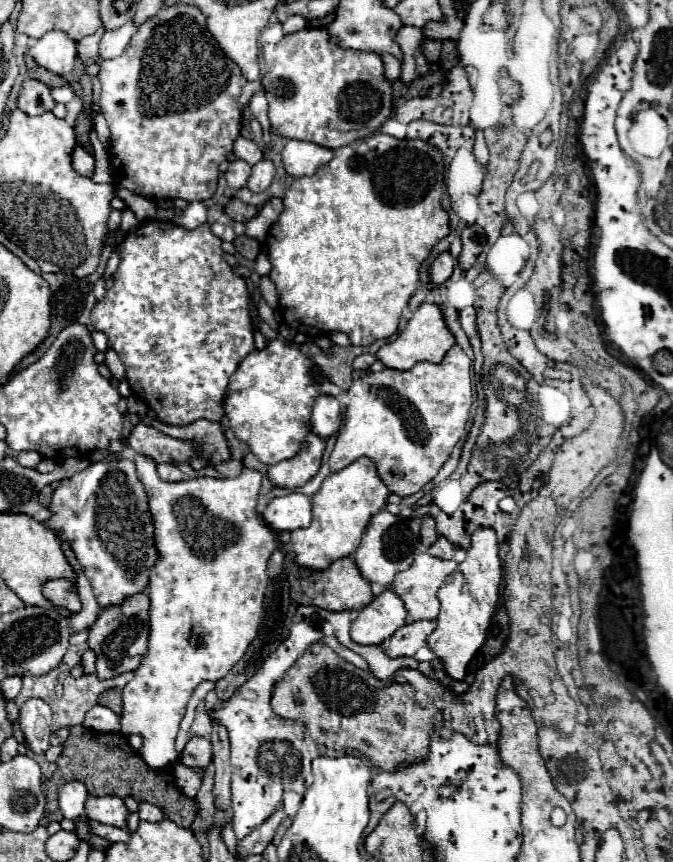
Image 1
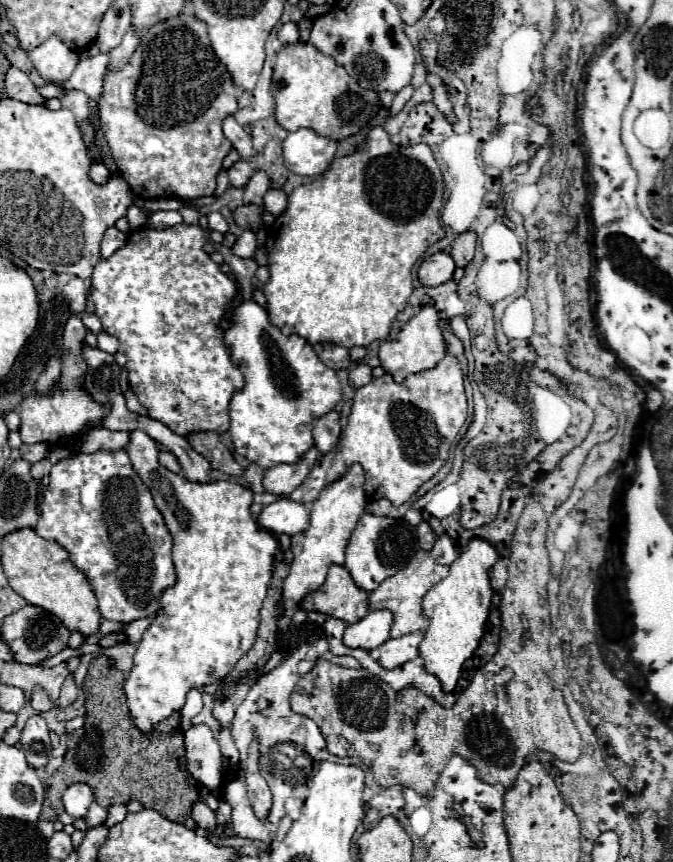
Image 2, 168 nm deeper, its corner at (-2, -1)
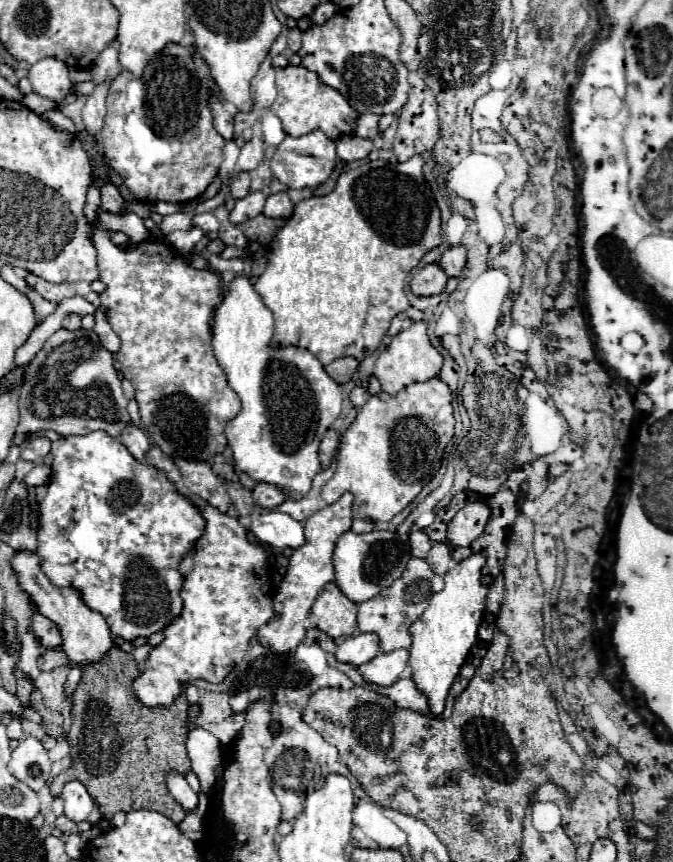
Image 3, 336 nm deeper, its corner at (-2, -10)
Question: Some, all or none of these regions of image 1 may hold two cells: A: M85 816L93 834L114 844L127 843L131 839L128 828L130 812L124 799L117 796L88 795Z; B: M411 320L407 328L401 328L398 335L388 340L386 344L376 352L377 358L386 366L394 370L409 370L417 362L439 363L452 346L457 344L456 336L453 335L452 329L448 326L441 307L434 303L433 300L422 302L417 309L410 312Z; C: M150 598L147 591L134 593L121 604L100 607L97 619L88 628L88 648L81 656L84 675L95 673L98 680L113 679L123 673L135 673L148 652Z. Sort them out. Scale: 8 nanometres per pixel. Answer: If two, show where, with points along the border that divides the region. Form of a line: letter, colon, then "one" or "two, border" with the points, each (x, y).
A: two, border (87, 818), (107, 825), (115, 825), (129, 832)
B: one
C: two, border (88, 648), (96, 657), (94, 662), (95, 672)

